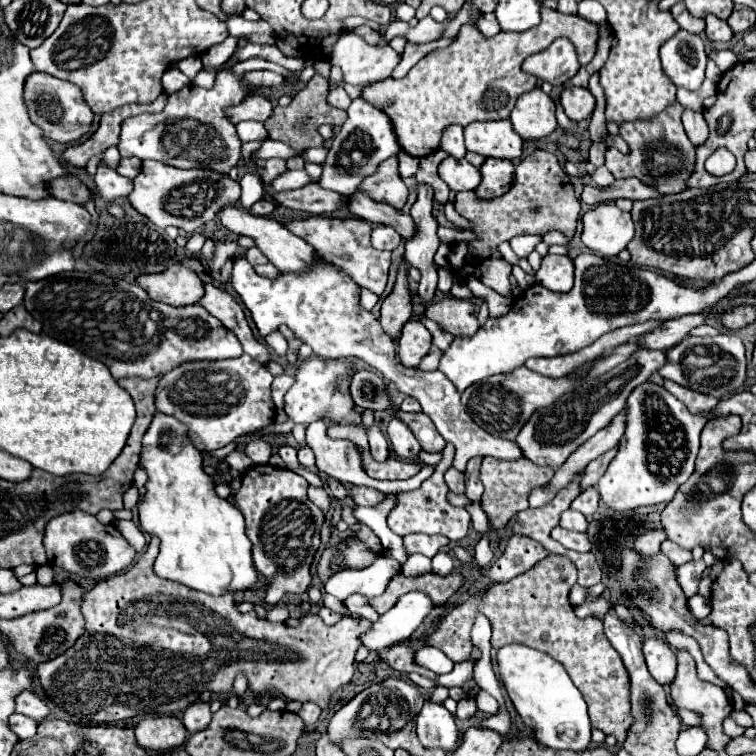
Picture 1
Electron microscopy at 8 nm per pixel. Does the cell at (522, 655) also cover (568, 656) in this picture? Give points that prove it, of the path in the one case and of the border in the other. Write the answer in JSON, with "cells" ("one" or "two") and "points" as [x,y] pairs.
{"cells":"two","points":[[498,650],[509,644],[521,643],[529,646],[529,648],[545,652],[545,654],[557,659],[557,662],[560,662],[565,667],[573,684]]}

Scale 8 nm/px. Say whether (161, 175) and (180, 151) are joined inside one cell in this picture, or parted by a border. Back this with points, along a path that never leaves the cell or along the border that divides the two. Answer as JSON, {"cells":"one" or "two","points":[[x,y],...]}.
{"cells":"two","points":[[142,161],[151,159],[173,166],[173,168],[187,170],[198,168],[218,172],[222,175],[229,175]]}

